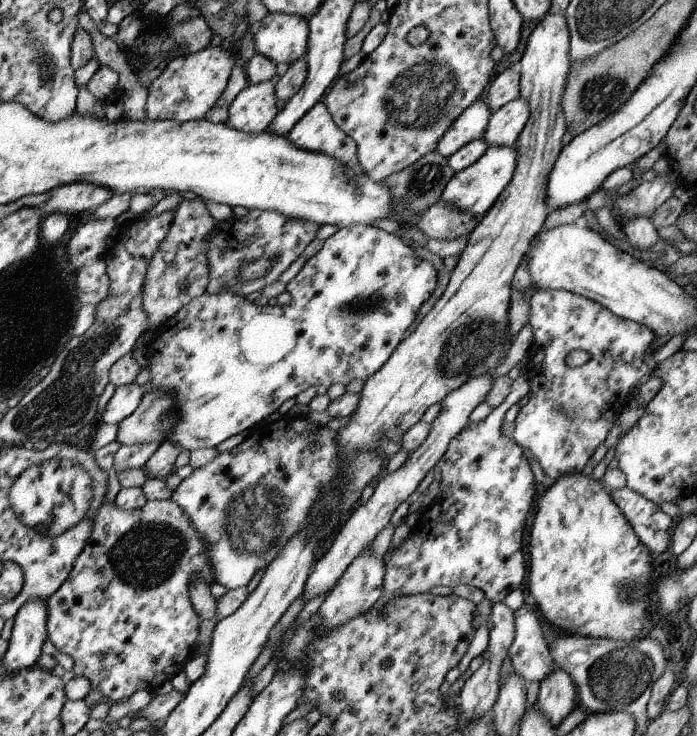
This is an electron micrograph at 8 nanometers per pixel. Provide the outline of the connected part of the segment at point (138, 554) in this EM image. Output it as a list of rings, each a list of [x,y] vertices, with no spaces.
[[[105,498],[105,503],[98,511],[92,530],[83,552],[74,561],[71,576],[50,599],[46,600],[47,611],[50,613],[47,620],[47,638],[50,638],[57,650],[72,656],[75,676],[86,677],[90,681],[91,688],[100,690],[104,698],[108,698],[110,702],[120,703],[126,701],[138,690],[147,690],[155,695],[157,688],[160,688],[164,682],[174,679],[179,672],[185,669],[185,664],[192,658],[190,656],[190,648],[192,648],[194,642],[197,642],[198,624],[200,624],[201,620],[198,618],[198,614],[194,614],[194,608],[192,608],[190,597],[191,582],[198,577],[204,579],[210,585],[215,582],[211,565],[207,561],[209,557],[207,545],[191,523],[187,513],[171,498],[148,500],[141,509],[136,509],[135,511],[118,508],[115,502],[109,504]]]

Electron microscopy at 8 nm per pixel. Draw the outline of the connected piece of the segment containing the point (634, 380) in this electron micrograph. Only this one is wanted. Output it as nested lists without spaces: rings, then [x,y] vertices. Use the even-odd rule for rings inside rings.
[[[538,289],[530,299],[530,306],[529,323],[530,326],[532,326],[534,339],[533,346],[528,351],[525,361],[523,362],[522,371],[522,374],[526,377],[529,384],[529,393],[527,394],[528,402],[521,407],[515,419],[516,427],[513,433],[513,439],[523,449],[528,448],[528,450],[532,452],[540,466],[543,468],[543,471],[546,473],[546,476],[550,476],[550,478],[557,480],[565,475],[582,474],[581,472],[584,470],[584,466],[588,464],[588,460],[590,460],[596,448],[605,442],[607,434],[613,427],[618,411],[626,406],[626,404],[630,402],[630,399],[633,398],[633,390],[635,388],[639,389],[642,384],[651,378],[656,365],[654,361],[653,347],[655,346],[654,343],[657,336],[648,327],[631,321],[630,319],[616,316],[616,314],[610,312],[600,303],[588,300],[579,294],[571,293],[564,289]],[[578,349],[586,351],[590,358],[586,364],[572,368],[565,362],[566,355]]]

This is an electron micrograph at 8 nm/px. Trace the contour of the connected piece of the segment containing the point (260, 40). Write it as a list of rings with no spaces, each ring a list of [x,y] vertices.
[[[268,13],[254,31],[255,52],[279,62],[295,63],[305,56],[309,22],[303,16]]]

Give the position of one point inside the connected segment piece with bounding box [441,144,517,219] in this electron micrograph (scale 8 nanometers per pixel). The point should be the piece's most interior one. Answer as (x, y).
(474, 190)

